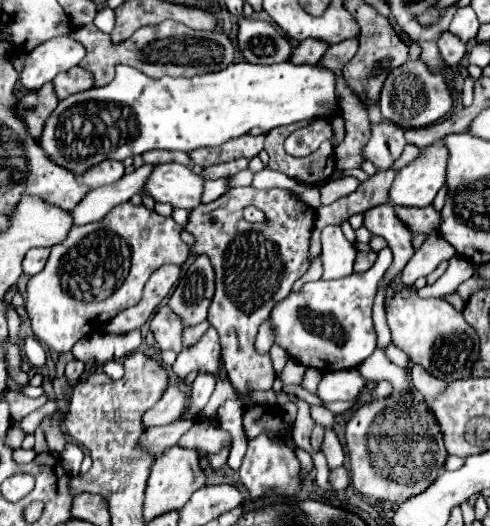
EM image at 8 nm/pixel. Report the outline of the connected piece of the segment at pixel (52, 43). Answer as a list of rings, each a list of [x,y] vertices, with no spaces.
[[[54,37],[38,45],[26,55],[20,71],[20,87],[24,91],[38,91],[44,83],[52,81],[58,73],[76,67],[86,51],[70,37]]]

